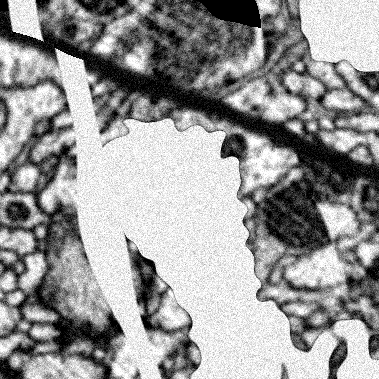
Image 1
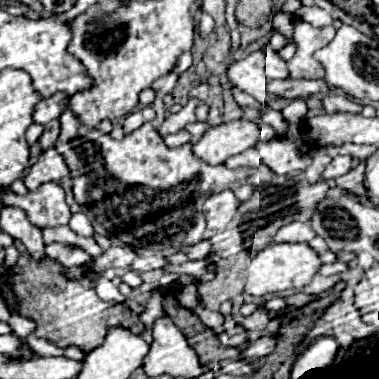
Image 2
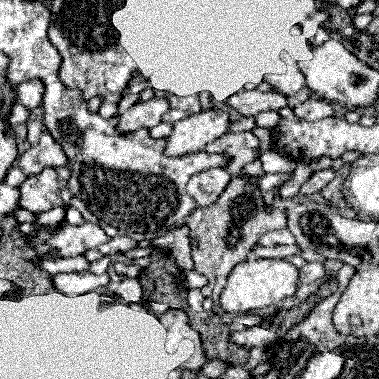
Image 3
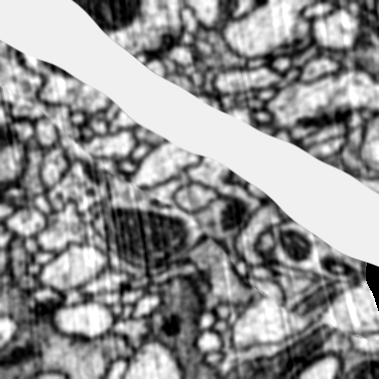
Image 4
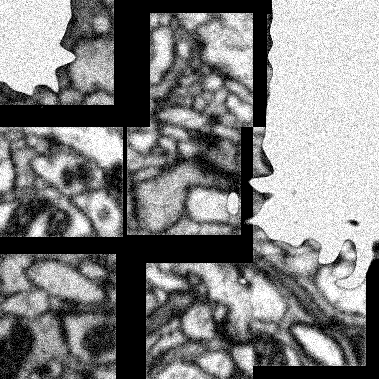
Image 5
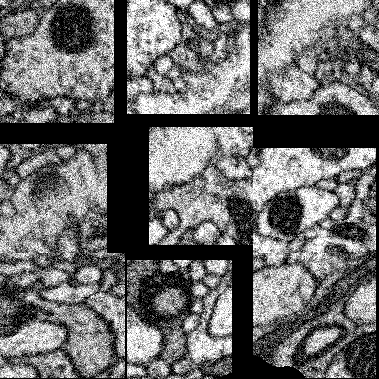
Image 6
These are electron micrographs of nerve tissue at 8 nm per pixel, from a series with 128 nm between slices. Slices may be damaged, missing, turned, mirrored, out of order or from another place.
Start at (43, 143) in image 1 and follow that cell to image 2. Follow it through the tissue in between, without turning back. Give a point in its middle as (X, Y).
(128, 45)

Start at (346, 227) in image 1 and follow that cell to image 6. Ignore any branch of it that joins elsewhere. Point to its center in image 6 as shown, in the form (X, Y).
(274, 294)

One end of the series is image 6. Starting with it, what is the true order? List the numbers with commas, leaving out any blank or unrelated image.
6, 5, 4, 3, 2, 1

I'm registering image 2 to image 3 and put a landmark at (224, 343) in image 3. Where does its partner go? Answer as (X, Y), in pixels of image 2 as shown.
(208, 352)

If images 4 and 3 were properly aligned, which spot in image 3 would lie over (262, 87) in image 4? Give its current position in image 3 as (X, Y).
(253, 111)

